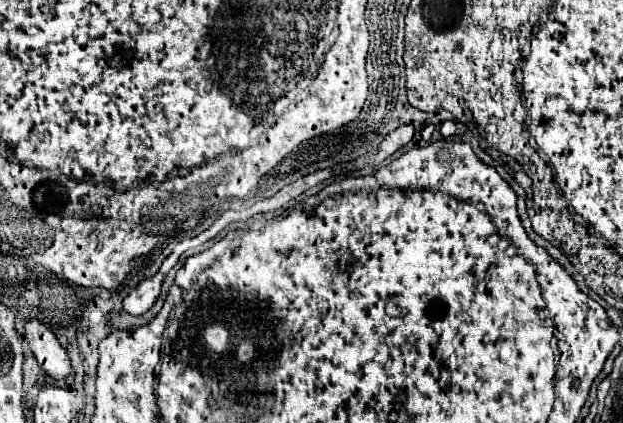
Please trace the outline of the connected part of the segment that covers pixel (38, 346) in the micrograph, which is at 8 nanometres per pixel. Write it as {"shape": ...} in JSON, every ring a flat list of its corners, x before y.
{"shape":[[27,319,25,321,25,337,31,345,31,351,35,353,39,365,55,379,61,381,69,375,69,357,67,351,61,347,53,331,43,325,37,319]]}

